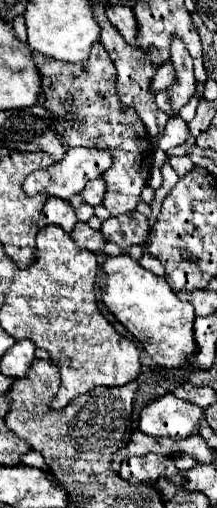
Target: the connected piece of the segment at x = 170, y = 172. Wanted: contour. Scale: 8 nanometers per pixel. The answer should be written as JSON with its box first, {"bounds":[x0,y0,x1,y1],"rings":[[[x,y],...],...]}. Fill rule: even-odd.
{"bounds":[150,157,179,227],"rings":[[[166,157],[166,161],[162,163],[162,176],[163,182],[160,189],[156,189],[156,195],[154,195],[154,201],[152,201],[152,215],[150,215],[150,227],[154,225],[154,221],[156,221],[156,217],[158,217],[158,213],[160,213],[160,205],[162,205],[162,201],[164,201],[164,197],[172,191],[172,188],[179,181],[178,175],[176,175],[176,171],[170,167],[170,159]]]}

